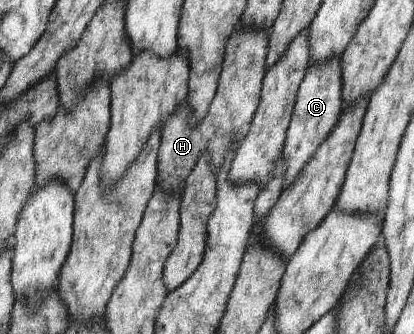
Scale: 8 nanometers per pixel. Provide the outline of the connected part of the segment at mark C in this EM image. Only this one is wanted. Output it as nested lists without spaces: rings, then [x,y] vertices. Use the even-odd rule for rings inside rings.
[[[329,58],[329,62],[313,64],[306,68],[296,92],[295,106],[292,109],[291,120],[288,122],[287,136],[284,137],[283,153],[280,158],[284,162],[283,188],[291,186],[301,176],[301,168],[315,154],[317,146],[327,138],[327,135],[337,124],[341,112],[341,70],[340,58]]]

